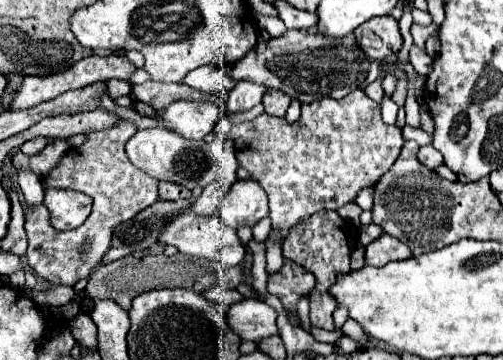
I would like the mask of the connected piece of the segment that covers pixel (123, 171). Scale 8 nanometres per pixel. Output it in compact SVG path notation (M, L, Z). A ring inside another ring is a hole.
M120 121L108 129L88 131L80 147L68 149L58 165L42 179L50 187L76 189L94 199L92 219L86 219L72 231L54 231L48 223L46 207L26 203L26 233L28 233L28 263L36 275L52 285L74 287L80 279L88 279L102 265L112 243L112 231L122 221L128 221L158 199L158 181L138 167L126 155L126 143L136 133L130 121Z

